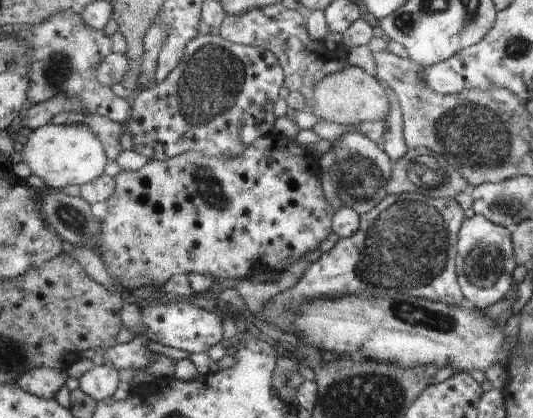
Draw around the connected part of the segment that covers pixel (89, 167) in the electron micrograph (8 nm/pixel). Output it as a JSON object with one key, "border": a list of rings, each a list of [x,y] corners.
{"border":[[[47,123],[32,130],[27,139],[21,140],[18,146],[33,175],[43,179],[47,191],[65,188],[69,184],[87,185],[101,177],[107,164],[107,155],[101,141],[85,124],[54,125]]]}

